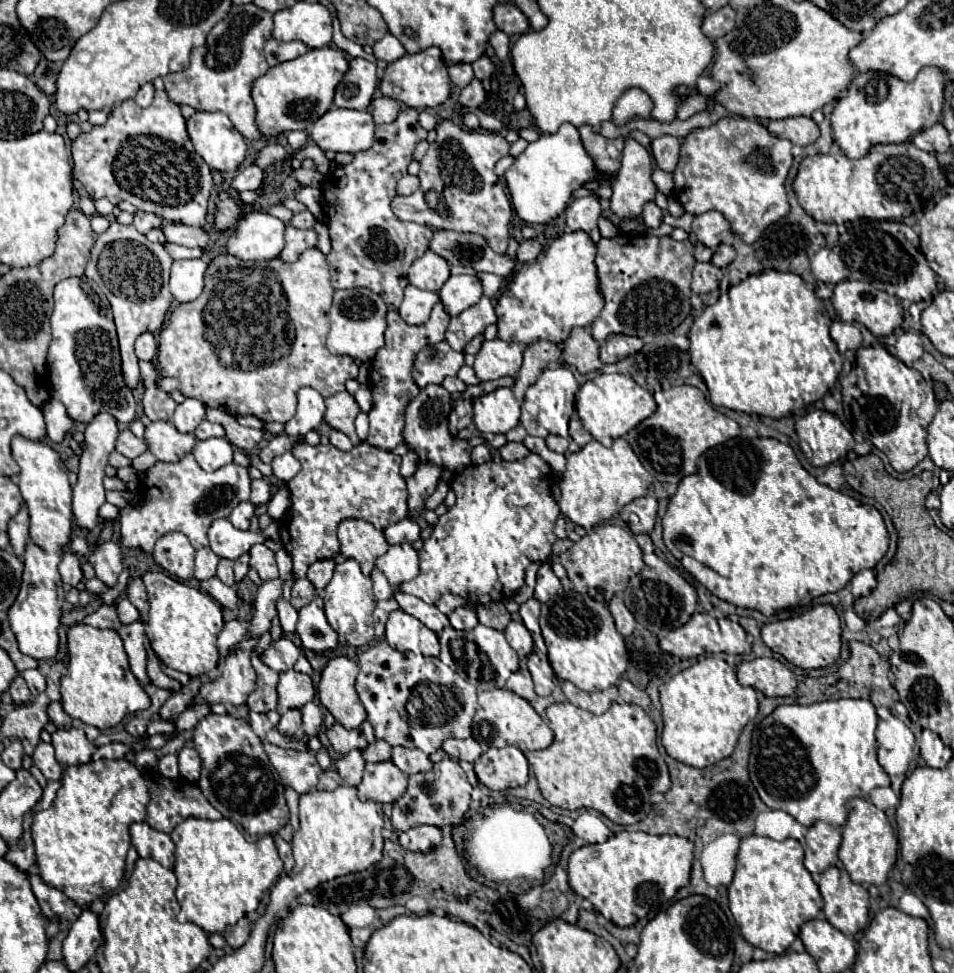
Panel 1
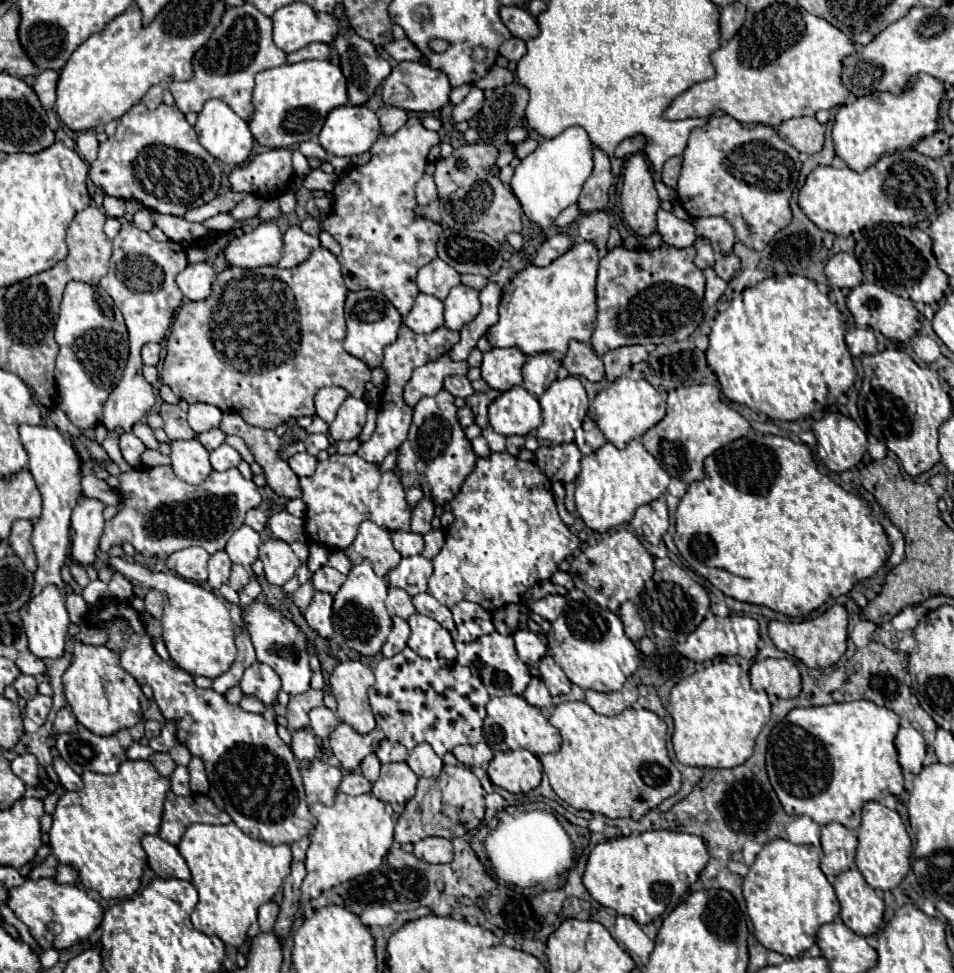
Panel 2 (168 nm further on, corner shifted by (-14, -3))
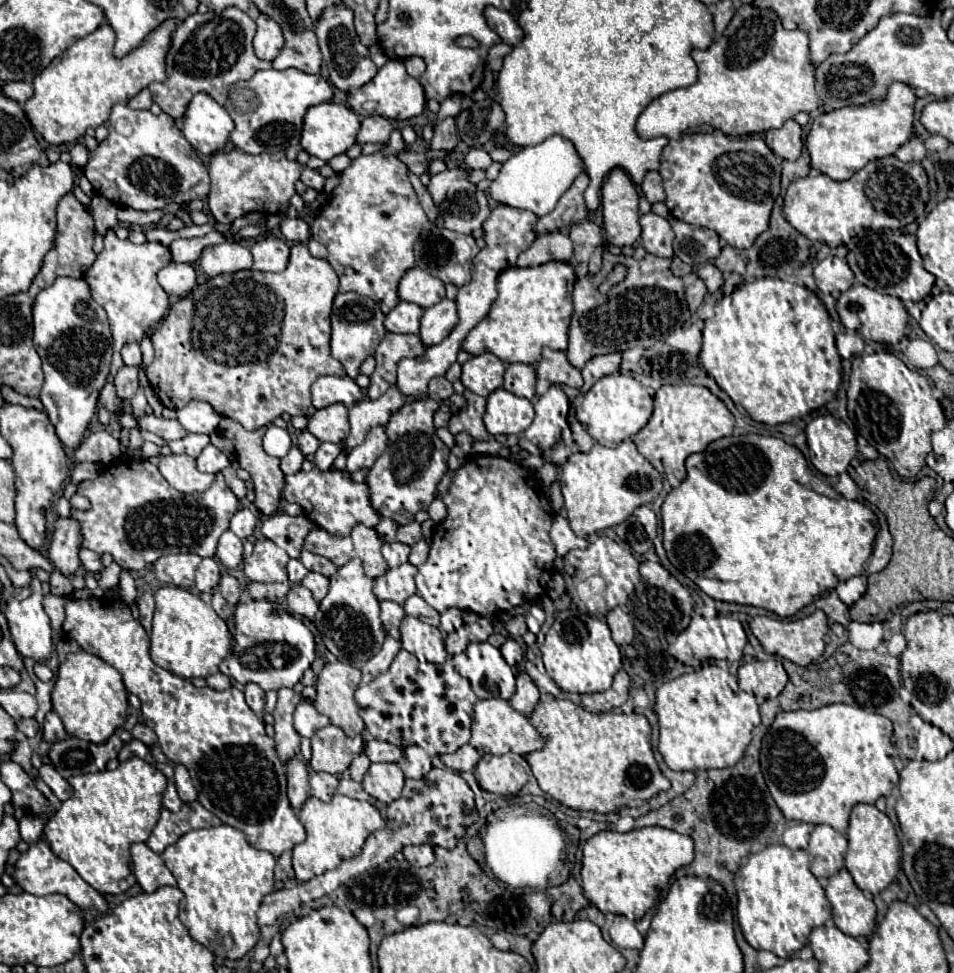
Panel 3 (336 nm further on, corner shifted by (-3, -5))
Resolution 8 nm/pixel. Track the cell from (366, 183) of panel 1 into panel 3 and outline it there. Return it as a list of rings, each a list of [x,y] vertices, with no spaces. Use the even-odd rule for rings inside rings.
[[[393,131],[387,147],[373,155],[361,155],[353,159],[353,163],[341,173],[341,185],[335,187],[329,201],[319,209],[311,223],[311,237],[327,247],[327,261],[339,275],[339,291],[355,291],[361,293],[381,307],[383,313],[389,313],[399,303],[397,285],[405,271],[415,265],[413,243],[421,235],[421,231],[431,229],[431,223],[425,211],[419,205],[419,197],[413,193],[413,187],[407,177],[407,165],[397,159],[397,151],[405,149],[405,141],[399,131]]]

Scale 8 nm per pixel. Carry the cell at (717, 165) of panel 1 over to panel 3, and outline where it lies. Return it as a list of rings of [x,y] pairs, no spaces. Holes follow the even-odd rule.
[[[721,131],[713,133],[693,133],[685,135],[679,141],[669,141],[661,155],[659,173],[663,177],[665,187],[665,205],[671,215],[691,223],[701,225],[705,229],[713,229],[727,245],[737,249],[749,249],[757,235],[761,235],[769,227],[769,213],[773,209],[773,201],[779,195],[779,179],[781,179],[781,159],[765,145],[761,137],[729,137]]]

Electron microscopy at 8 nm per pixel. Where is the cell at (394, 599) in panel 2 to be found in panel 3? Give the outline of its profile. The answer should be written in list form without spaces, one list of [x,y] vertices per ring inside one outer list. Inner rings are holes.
[[[381,601],[381,621],[385,625],[385,631],[395,639],[399,639],[399,625],[403,617],[405,617],[405,611],[401,605],[393,601]]]

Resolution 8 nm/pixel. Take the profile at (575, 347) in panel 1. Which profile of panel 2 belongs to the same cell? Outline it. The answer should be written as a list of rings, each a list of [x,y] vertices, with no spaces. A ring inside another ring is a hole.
[[[572,341],[562,365],[568,369],[570,375],[582,375],[588,381],[600,381],[604,377],[604,361],[588,343]]]

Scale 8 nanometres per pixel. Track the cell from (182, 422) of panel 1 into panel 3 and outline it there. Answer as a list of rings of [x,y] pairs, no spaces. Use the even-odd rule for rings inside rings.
[[[191,401],[177,411],[179,423],[189,433],[213,433],[219,427],[221,415],[207,401]]]

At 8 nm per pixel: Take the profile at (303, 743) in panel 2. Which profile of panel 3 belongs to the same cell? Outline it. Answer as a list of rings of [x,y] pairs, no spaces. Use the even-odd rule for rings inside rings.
[[[297,757],[287,761],[287,797],[295,811],[299,811],[309,797],[309,771]]]

